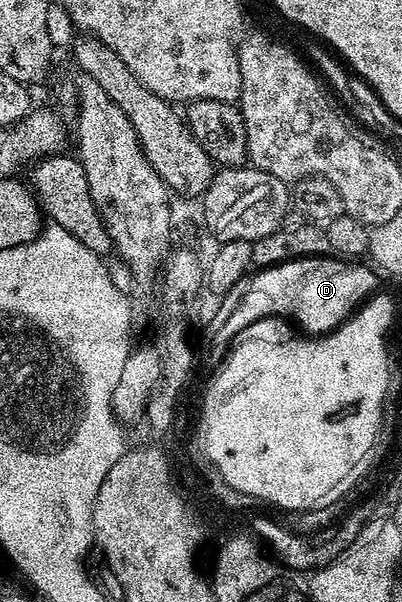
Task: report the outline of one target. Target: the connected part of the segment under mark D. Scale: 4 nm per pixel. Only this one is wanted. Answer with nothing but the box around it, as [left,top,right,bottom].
[206,255,378,367]

